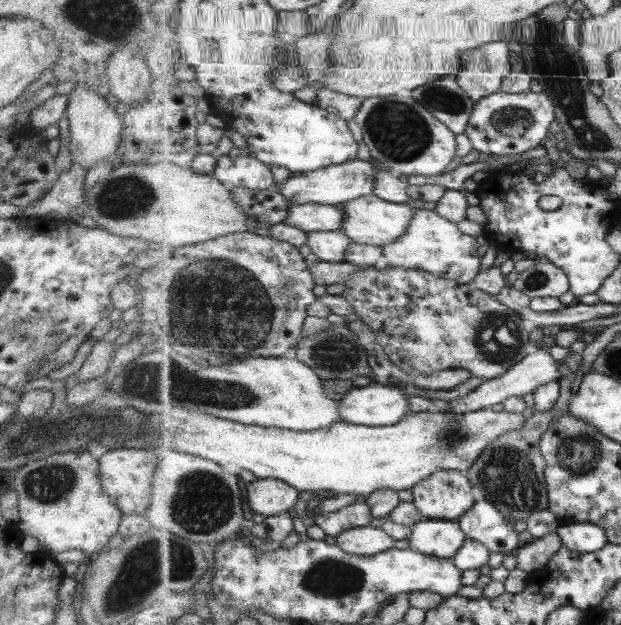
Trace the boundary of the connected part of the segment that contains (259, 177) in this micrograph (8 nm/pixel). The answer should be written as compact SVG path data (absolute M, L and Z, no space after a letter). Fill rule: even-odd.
M248 152L235 157L230 157L228 154L221 155L212 175L222 183L234 187L270 189L276 185L270 166Z

